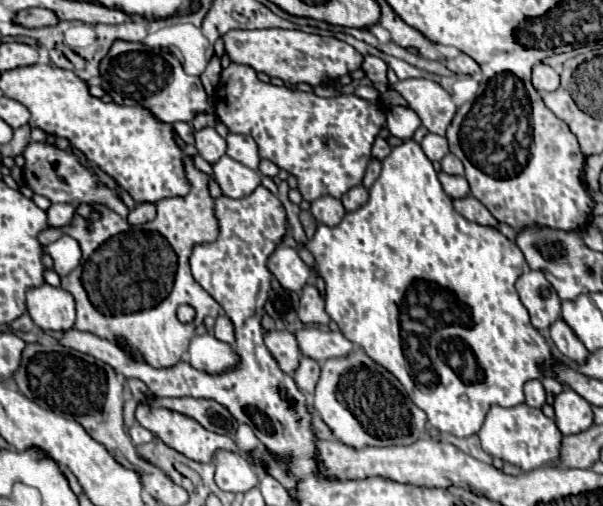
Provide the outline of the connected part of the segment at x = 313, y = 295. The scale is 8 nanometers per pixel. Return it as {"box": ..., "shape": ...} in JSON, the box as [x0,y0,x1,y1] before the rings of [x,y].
{"box":[298,283,330,325],"shape":[[[308,283],[302,289],[298,317],[300,317],[302,323],[320,323],[320,325],[328,325],[330,323],[330,317],[324,311],[324,299],[322,299],[320,291],[316,289],[316,285]]]}

